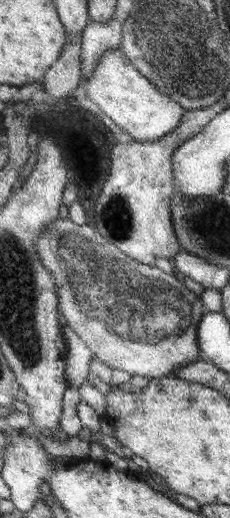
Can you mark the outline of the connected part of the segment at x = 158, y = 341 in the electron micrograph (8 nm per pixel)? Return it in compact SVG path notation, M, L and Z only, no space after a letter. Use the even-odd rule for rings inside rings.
M59 216L58 219L54 219L52 226L40 233L36 243L34 243L34 248L36 248L44 267L48 268L50 274L54 276L54 282L56 282L56 288L58 288L58 311L66 318L67 326L79 335L79 338L86 343L93 355L96 355L109 369L124 371L132 376L142 375L147 378L161 378L168 376L168 373L172 373L180 367L184 367L186 363L194 363L194 361L203 359L198 349L198 332L196 331L198 331L198 325L202 321L202 315L206 312L204 304L202 304L201 296L196 296L196 293L188 290L182 282L182 278L177 274L168 274L156 265L146 265L128 257L87 224L78 225L69 217Z

